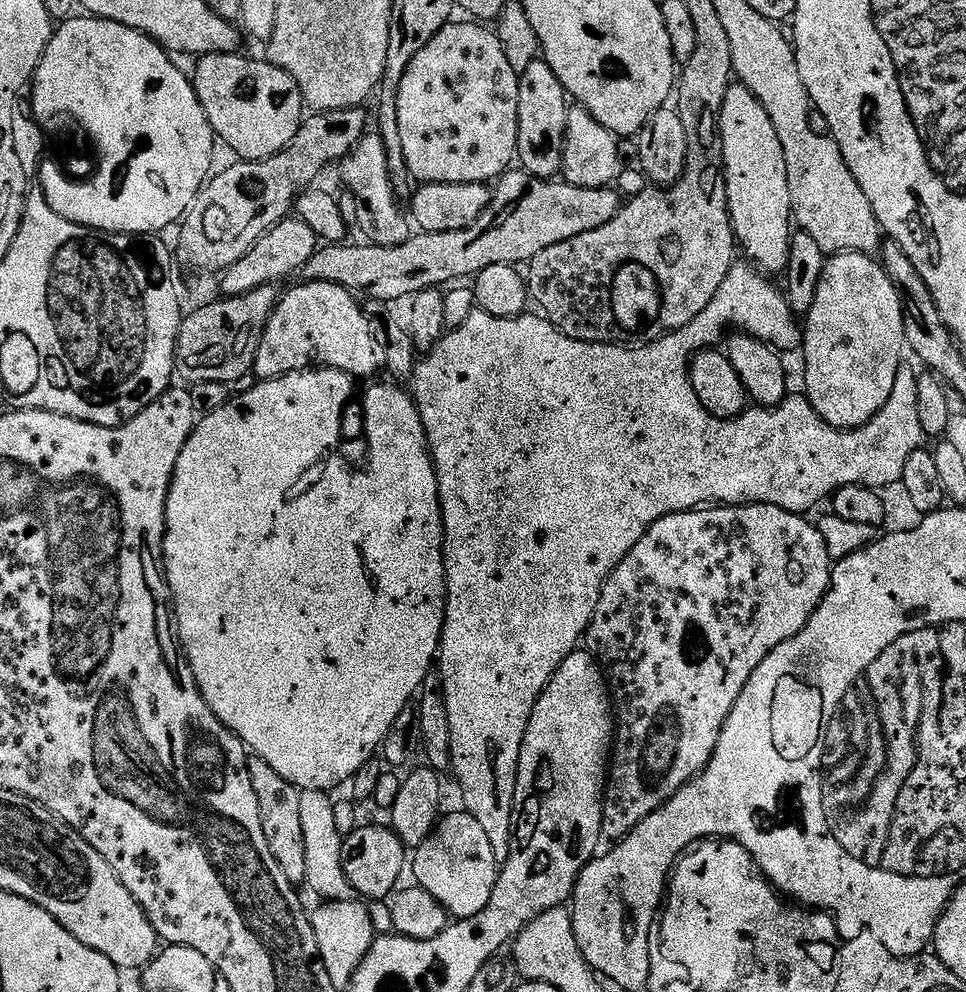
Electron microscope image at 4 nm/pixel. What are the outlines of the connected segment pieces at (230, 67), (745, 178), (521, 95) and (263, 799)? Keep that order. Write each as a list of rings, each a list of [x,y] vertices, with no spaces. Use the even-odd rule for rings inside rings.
[[[219,52],[218,54],[210,54],[209,56],[201,56],[195,61],[196,76],[194,72],[194,83],[196,85],[196,93],[198,94],[198,102],[202,102],[202,110],[206,110],[206,118],[210,118],[210,126],[216,131],[216,139],[221,145],[224,144],[232,152],[237,152],[241,161],[265,160],[274,154],[278,154],[287,144],[294,138],[294,134],[298,134],[300,125],[306,119],[306,105],[302,94],[298,90],[298,82],[294,82],[294,78],[290,78],[290,74],[286,74],[286,70],[282,70],[278,66],[269,64],[267,59],[251,60],[245,54],[237,54],[235,52]]]
[[[743,86],[729,88],[726,98],[722,102],[720,137],[722,138],[722,154],[724,155],[728,209],[737,245],[742,249],[743,255],[745,252],[749,256],[745,257],[761,273],[783,273],[788,267],[788,255],[794,235],[790,182],[786,174],[786,154],[782,154],[782,142],[778,142],[778,133],[774,131],[774,122],[770,122],[770,114],[766,114],[762,102],[758,102],[758,98],[754,98],[754,94],[750,94],[748,88]]]
[[[542,58],[530,62],[530,66],[526,66],[526,70],[520,73],[520,81],[518,82],[518,142],[516,143],[516,154],[519,167],[523,171],[541,178],[556,178],[561,175],[564,167],[564,139],[566,138],[569,107],[570,97],[564,91],[562,82],[558,82],[558,74],[554,74],[554,70],[550,70],[550,66]]]
[[[249,755],[248,769],[250,782],[254,786],[254,794],[258,794],[258,814],[262,814],[262,830],[266,834],[266,846],[270,846],[270,854],[278,862],[282,874],[294,886],[304,884],[306,878],[306,841],[302,835],[302,817],[300,797],[301,789],[294,787],[270,762]]]

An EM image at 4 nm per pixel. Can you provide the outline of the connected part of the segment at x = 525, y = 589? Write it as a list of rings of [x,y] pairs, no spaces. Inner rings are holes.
[[[733,263],[730,274],[726,274],[726,282],[718,286],[718,294],[714,294],[710,306],[706,306],[706,310],[702,310],[702,314],[698,314],[694,322],[682,326],[676,332],[667,332],[648,344],[595,344],[562,334],[540,314],[498,318],[477,310],[470,314],[470,318],[466,318],[466,322],[462,322],[460,328],[451,329],[445,334],[437,342],[436,348],[417,363],[416,370],[412,373],[410,391],[422,418],[422,426],[428,435],[428,449],[432,451],[432,465],[436,468],[444,523],[444,569],[448,597],[444,629],[440,635],[438,671],[440,680],[444,683],[446,710],[450,714],[451,771],[456,772],[455,783],[462,786],[466,811],[478,818],[497,862],[507,860],[512,849],[516,771],[520,765],[520,751],[526,738],[530,714],[538,698],[546,690],[550,678],[554,678],[558,666],[562,666],[568,655],[581,647],[584,634],[594,618],[594,610],[598,606],[604,583],[608,581],[618,562],[622,562],[622,558],[626,558],[626,554],[634,550],[646,530],[654,526],[654,522],[675,512],[690,512],[701,506],[712,505],[769,504],[787,512],[808,514],[815,504],[822,503],[824,499],[825,503],[842,487],[860,484],[862,487],[881,490],[890,487],[892,483],[903,481],[906,458],[910,458],[910,454],[914,454],[914,450],[918,450],[925,443],[922,422],[918,418],[918,372],[917,369],[912,369],[908,362],[901,363],[898,378],[894,378],[894,390],[886,406],[882,406],[882,410],[878,410],[878,414],[874,414],[874,418],[870,418],[870,422],[860,428],[845,430],[830,426],[817,414],[804,394],[789,394],[774,408],[749,407],[735,420],[720,420],[717,416],[711,416],[702,406],[702,402],[698,402],[698,394],[694,394],[694,386],[688,377],[688,365],[697,352],[719,345],[725,339],[724,331],[727,328],[765,341],[776,350],[782,349],[784,340],[788,344],[796,345],[802,340],[801,325],[788,307],[785,293],[779,287],[776,289],[768,281],[771,279],[761,275],[751,263],[740,263]]]

